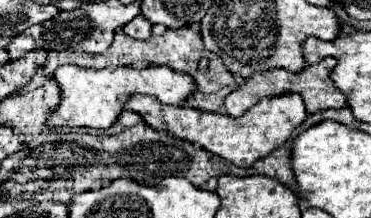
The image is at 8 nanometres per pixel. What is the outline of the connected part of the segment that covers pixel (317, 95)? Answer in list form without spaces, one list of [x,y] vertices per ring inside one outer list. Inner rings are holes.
[[[326,57],[314,65],[304,67],[300,73],[290,73],[284,69],[272,69],[268,73],[256,73],[250,79],[246,79],[246,85],[238,87],[236,91],[232,91],[224,99],[226,113],[232,117],[240,117],[246,109],[250,109],[262,97],[274,97],[274,95],[282,95],[282,93],[300,93],[304,103],[306,103],[308,113],[316,113],[322,109],[340,109],[346,105],[346,97],[336,89],[336,85],[332,85],[332,79],[330,79],[330,73],[336,67],[336,63],[338,61],[334,57]]]

